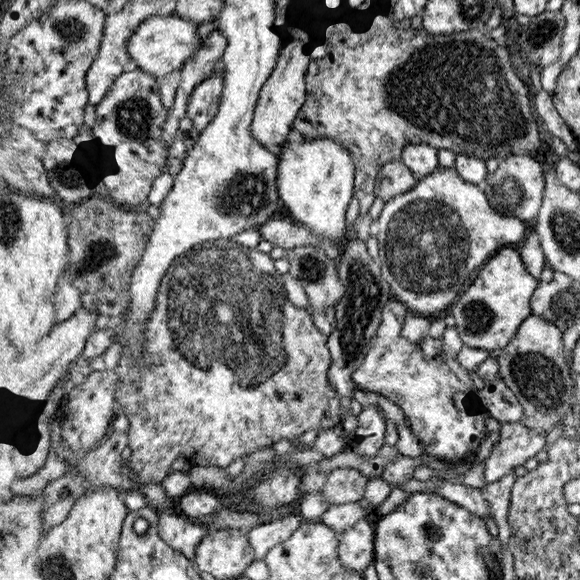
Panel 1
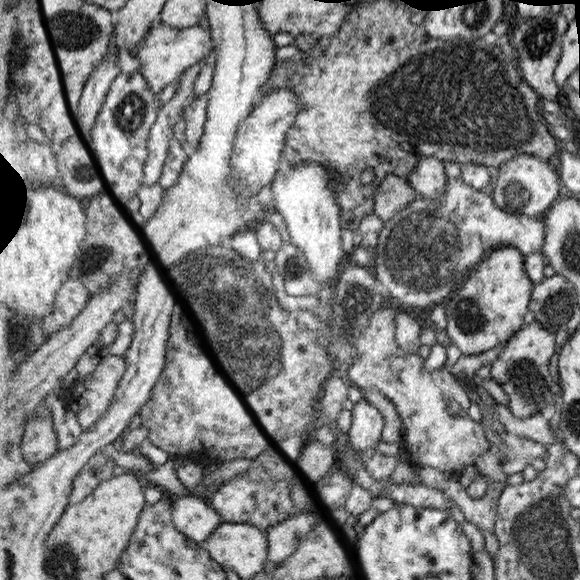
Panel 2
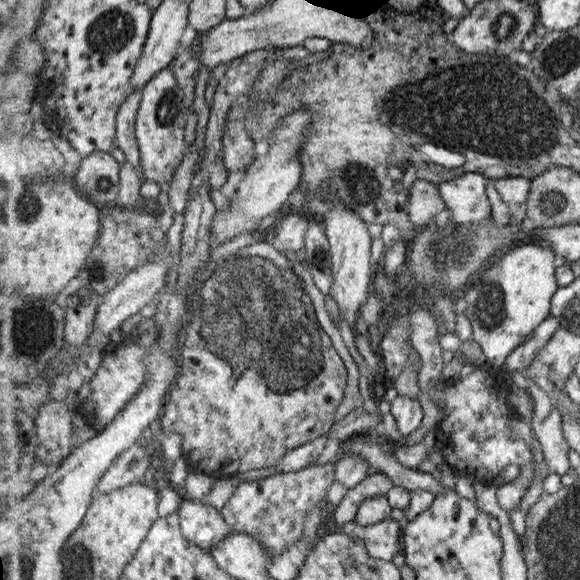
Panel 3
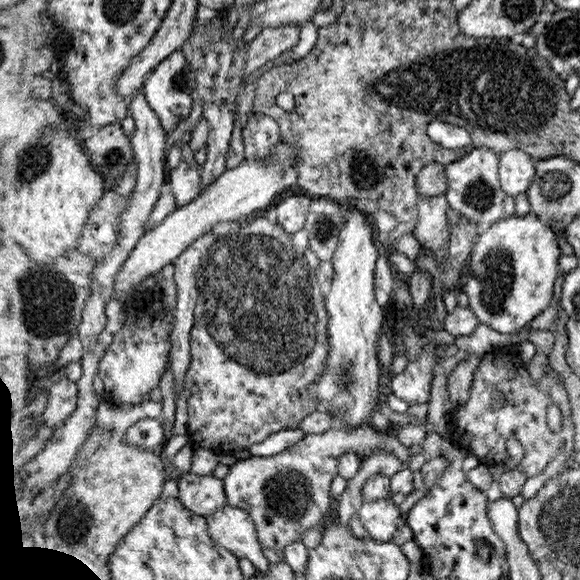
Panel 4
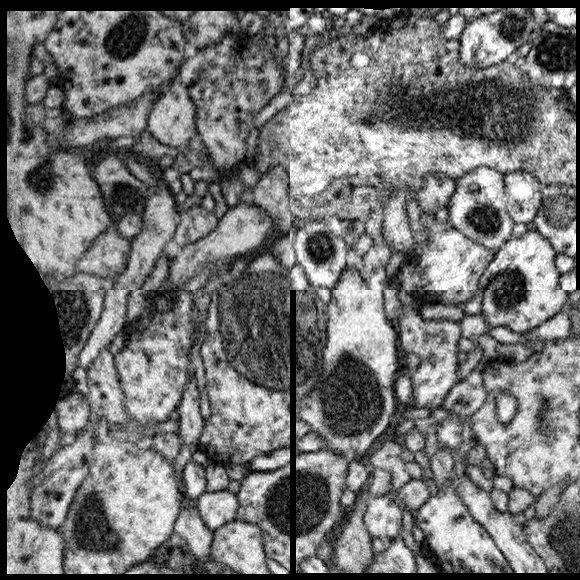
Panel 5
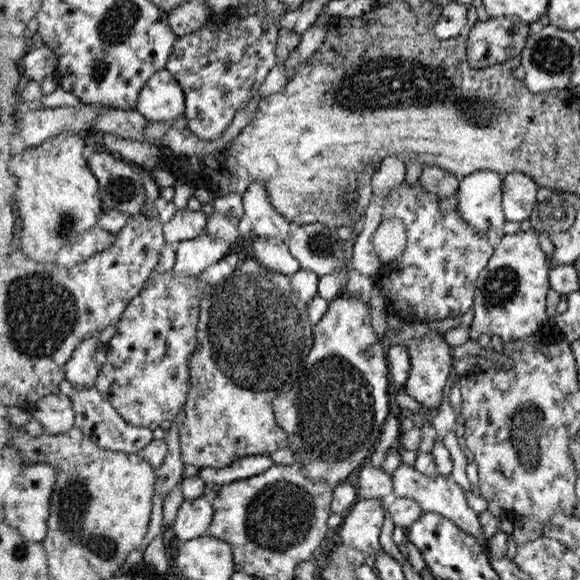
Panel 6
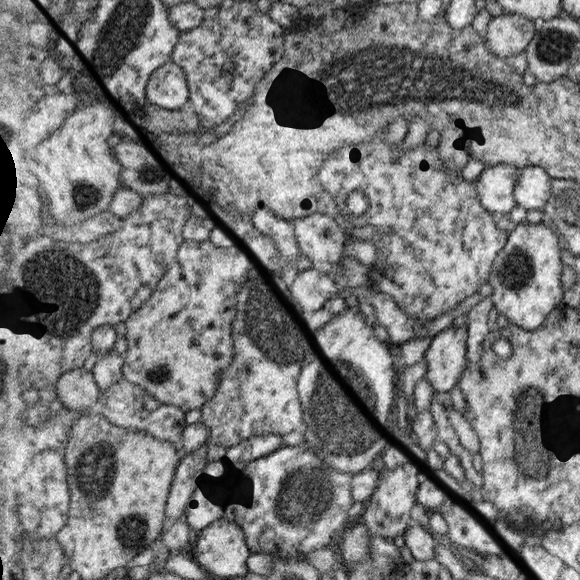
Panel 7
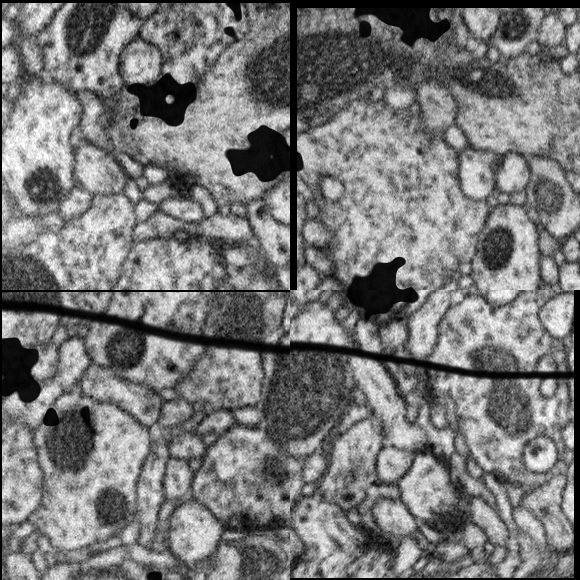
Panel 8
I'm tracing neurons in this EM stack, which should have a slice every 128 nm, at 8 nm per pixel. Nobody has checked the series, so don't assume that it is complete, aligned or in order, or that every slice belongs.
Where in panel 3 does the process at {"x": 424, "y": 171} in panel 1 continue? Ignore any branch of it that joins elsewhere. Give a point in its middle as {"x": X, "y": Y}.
{"x": 465, "y": 195}

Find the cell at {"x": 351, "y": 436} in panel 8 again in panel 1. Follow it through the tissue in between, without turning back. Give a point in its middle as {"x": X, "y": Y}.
{"x": 357, "y": 552}

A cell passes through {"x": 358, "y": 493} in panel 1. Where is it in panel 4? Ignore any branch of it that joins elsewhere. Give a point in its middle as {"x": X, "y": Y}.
{"x": 379, "y": 462}

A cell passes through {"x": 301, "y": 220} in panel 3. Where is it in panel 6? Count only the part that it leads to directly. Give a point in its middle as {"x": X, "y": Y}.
{"x": 268, "y": 253}

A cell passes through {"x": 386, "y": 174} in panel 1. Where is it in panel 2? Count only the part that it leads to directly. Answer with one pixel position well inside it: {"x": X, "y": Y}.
{"x": 393, "y": 193}

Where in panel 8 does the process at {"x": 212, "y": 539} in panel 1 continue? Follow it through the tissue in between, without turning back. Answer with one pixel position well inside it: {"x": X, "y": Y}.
{"x": 195, "y": 533}

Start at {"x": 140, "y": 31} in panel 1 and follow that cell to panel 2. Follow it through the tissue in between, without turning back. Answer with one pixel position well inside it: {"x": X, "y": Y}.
{"x": 168, "y": 54}

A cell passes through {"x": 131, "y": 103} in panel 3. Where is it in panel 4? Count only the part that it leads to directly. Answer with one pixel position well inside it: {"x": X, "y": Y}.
{"x": 151, "y": 141}

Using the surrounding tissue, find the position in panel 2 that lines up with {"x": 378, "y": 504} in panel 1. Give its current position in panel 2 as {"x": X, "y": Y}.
{"x": 358, "y": 517}

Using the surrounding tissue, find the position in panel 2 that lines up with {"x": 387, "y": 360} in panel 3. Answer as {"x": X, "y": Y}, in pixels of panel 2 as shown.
{"x": 360, "y": 356}

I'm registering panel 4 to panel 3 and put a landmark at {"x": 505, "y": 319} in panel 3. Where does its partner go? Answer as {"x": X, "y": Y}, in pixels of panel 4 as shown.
{"x": 511, "y": 307}

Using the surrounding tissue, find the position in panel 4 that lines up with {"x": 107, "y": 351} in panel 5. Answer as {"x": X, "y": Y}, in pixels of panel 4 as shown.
{"x": 104, "y": 334}

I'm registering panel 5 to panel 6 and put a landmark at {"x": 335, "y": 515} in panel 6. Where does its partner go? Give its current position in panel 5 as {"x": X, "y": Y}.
{"x": 352, "y": 500}

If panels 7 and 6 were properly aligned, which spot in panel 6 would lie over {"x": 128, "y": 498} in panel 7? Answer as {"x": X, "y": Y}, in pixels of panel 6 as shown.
{"x": 112, "y": 513}

